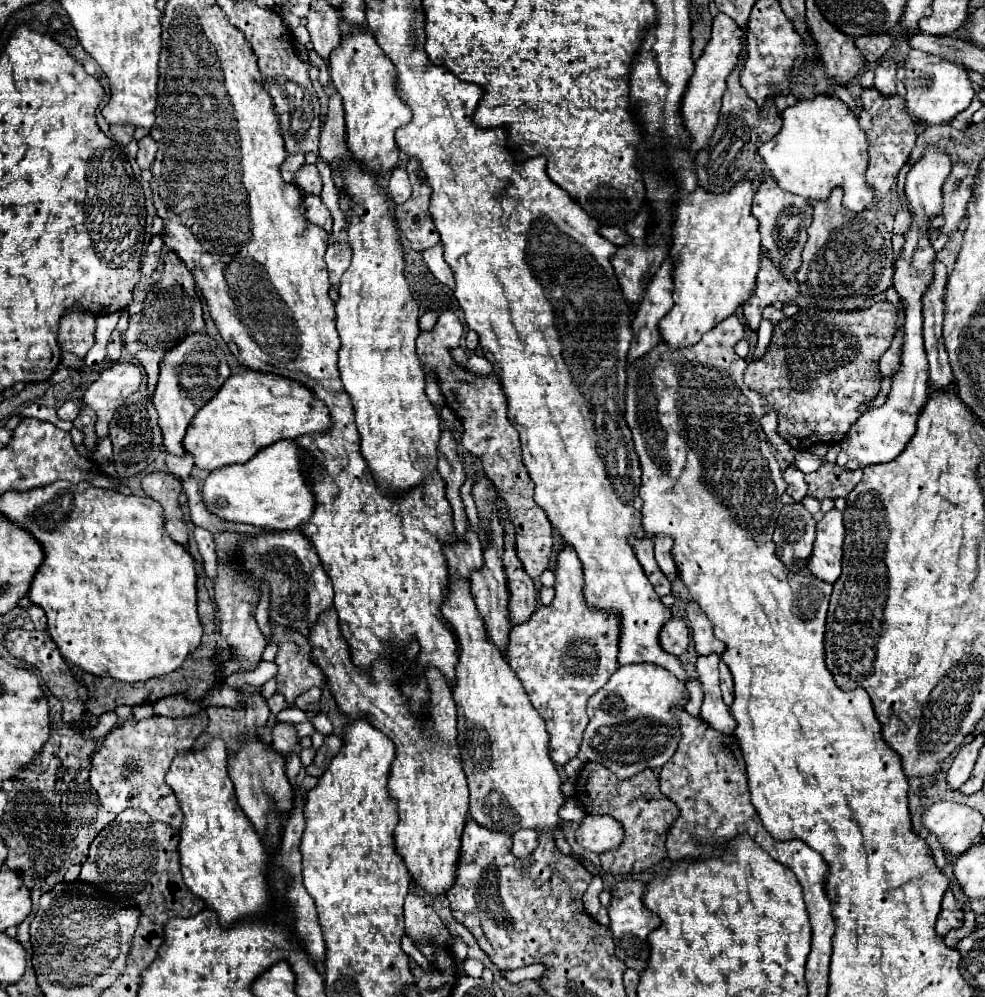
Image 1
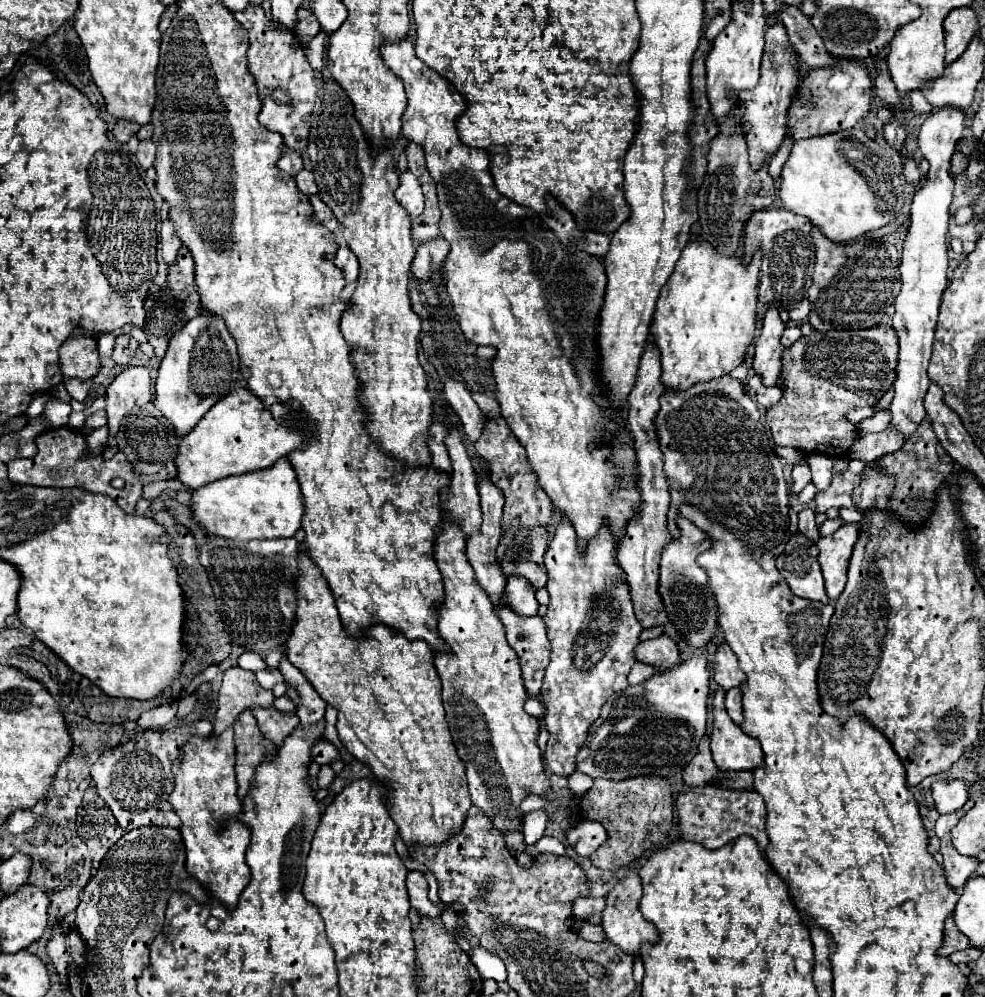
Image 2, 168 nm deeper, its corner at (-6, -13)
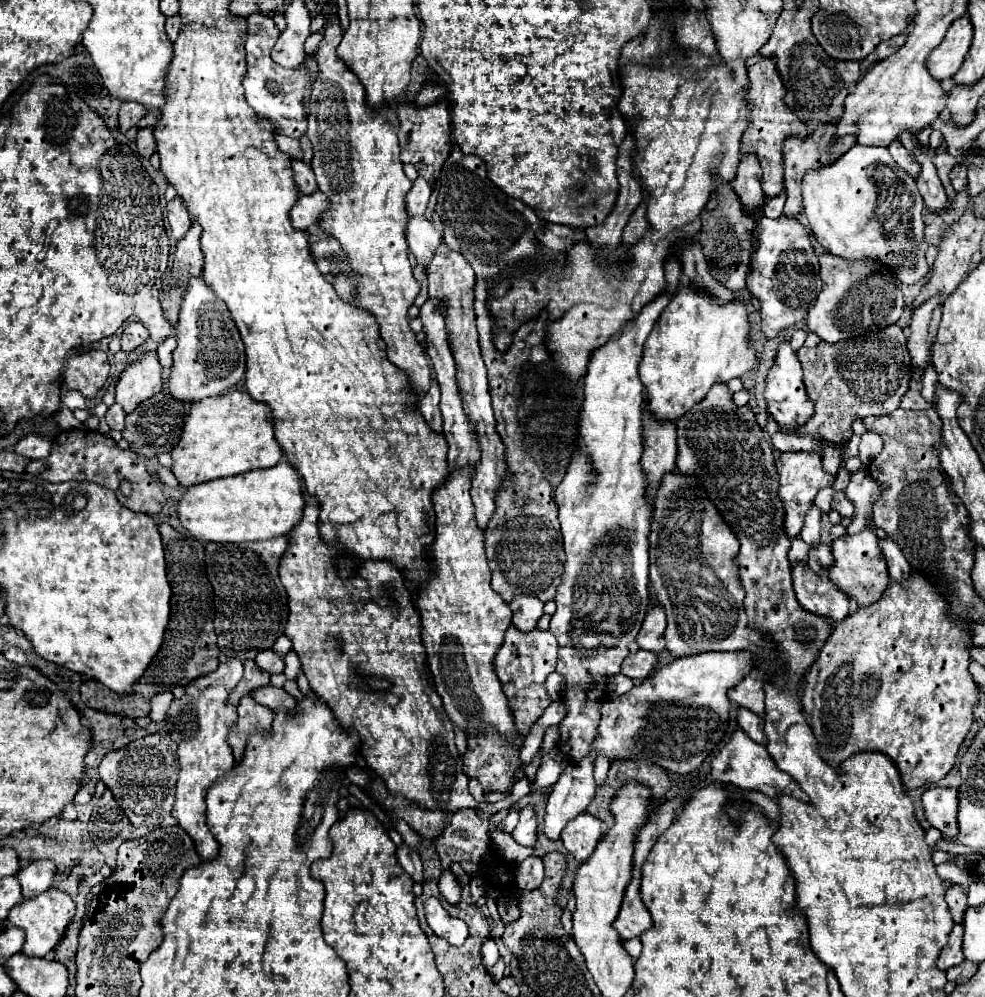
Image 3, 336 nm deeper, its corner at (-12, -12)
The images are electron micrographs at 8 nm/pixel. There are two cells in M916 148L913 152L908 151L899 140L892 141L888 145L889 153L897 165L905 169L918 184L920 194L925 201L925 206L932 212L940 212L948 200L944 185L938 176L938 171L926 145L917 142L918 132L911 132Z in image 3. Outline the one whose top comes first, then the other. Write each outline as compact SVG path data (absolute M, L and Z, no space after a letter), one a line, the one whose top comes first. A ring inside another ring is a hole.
M911 132L913 140L916 141L916 148L913 151L913 157L921 167L918 178L915 181L918 184L920 194L925 201L925 206L932 212L940 212L948 200L944 185L938 176L938 171L932 159L933 154L929 152L926 145L917 142L918 132Z
M899 140L892 141L887 147L893 157L893 161L896 161L897 165L905 169L914 180L918 178L921 167L916 162L916 158L913 157L913 152L908 151Z

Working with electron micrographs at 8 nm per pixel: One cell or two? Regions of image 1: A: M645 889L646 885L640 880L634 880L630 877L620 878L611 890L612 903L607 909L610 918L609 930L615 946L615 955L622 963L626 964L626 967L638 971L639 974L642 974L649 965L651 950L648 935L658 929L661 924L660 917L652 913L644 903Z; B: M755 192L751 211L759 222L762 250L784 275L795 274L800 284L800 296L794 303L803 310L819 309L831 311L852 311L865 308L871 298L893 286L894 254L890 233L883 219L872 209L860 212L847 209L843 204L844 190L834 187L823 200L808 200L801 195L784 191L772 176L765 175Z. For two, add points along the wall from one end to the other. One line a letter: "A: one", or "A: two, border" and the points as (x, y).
A: one
B: two, border (812, 201), (811, 220), (807, 226), (806, 239), (800, 251), (800, 265), (795, 273)

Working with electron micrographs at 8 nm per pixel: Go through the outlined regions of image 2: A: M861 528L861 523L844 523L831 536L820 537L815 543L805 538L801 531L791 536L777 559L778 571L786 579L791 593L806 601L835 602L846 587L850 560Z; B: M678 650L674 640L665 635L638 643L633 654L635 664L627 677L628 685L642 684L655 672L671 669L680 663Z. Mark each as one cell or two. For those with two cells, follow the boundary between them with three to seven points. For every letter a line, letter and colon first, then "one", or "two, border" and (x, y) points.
A: two, border (815, 542), (818, 550), (817, 561), (823, 577), (825, 593), (830, 601)
B: two, border (635, 662), (640, 661), (643, 664), (652, 665), (659, 670)

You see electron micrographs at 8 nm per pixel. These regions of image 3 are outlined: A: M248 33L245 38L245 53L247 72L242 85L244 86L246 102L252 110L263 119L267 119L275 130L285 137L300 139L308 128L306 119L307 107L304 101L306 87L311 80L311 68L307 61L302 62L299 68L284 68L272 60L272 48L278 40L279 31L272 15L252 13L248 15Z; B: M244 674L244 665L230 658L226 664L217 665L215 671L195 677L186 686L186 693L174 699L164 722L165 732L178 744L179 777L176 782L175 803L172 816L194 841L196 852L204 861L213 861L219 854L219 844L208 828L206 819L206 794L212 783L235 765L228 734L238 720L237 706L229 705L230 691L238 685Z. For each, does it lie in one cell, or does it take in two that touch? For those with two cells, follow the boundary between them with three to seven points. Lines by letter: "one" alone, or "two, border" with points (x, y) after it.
A: one
B: one

